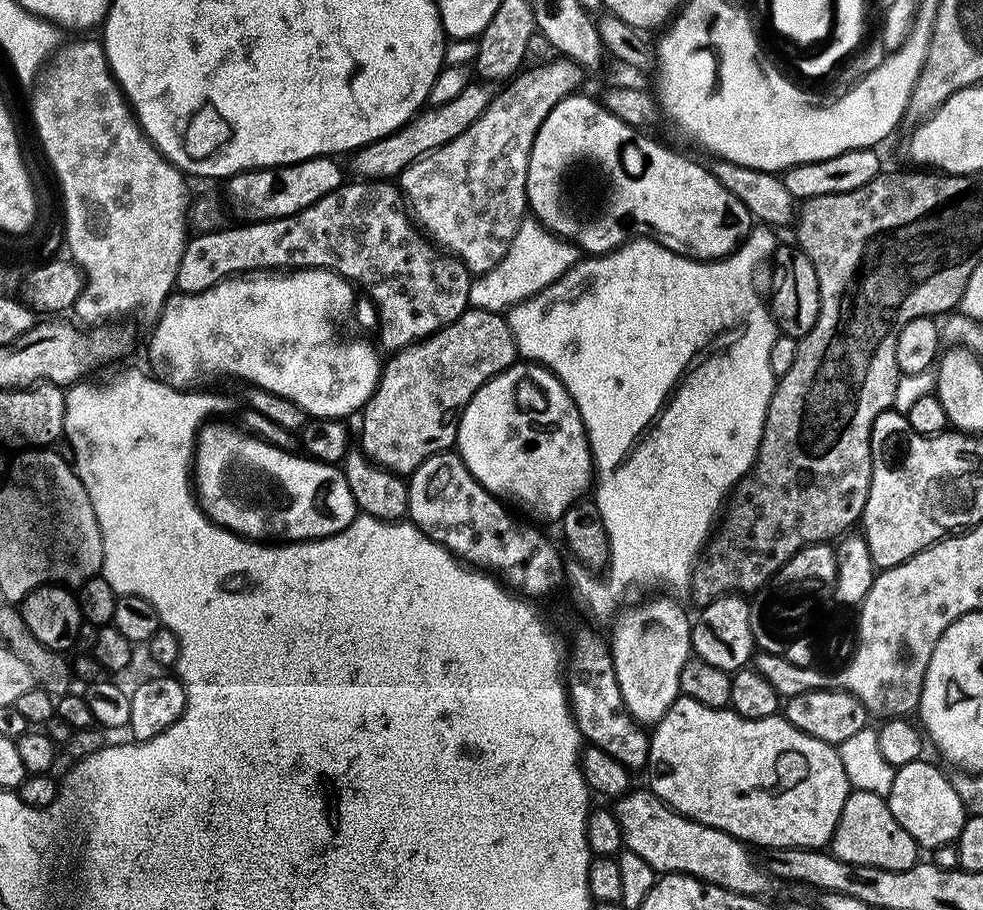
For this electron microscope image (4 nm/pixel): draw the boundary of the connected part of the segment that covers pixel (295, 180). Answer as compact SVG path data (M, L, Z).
M315 156L302 162L283 164L277 168L251 168L249 172L239 172L237 176L227 177L228 196L240 208L245 208L252 218L282 218L290 214L298 214L298 210L306 210L306 206L314 206L318 198L326 198L341 184L345 183L346 176L340 173L337 161L330 156Z

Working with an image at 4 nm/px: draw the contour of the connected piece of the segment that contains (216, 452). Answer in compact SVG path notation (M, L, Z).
M208 422L199 429L196 438L196 454L194 457L194 491L200 501L200 506L204 512L216 524L229 528L230 531L236 532L239 536L246 536L250 540L259 540L261 542L295 542L297 540L321 540L323 536L333 536L342 530L346 530L346 526L350 526L352 519L358 515L358 509L354 496L350 492L350 486L344 477L343 471L337 465L324 464L321 460L313 460L304 454L295 452L287 452L278 446L274 446L270 442L261 440L259 436L251 431L245 430L243 427L235 428L232 424L212 424L216 422Z

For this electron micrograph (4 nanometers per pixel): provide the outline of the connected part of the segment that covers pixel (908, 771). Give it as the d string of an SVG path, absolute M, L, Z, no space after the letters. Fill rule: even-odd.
M921 758L897 768L894 786L890 786L886 799L890 814L898 818L902 830L906 830L921 849L931 850L943 844L957 843L966 819L966 809L951 779L926 761Z

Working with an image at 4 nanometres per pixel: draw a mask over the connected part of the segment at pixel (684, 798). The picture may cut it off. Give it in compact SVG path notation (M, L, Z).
M681 695L679 699L673 702L669 709L666 710L666 714L659 720L657 724L651 729L650 739L648 741L648 762L646 765L646 773L648 772L648 784L647 787L652 791L657 798L659 798L663 804L668 804L676 812L681 812L683 816L689 816L691 820L697 820L700 824L705 824L711 828L717 828L723 832L729 832L731 836L735 836L737 840L743 840L749 845L755 846L755 844L761 844L761 849L771 850L774 848L819 848L823 849L825 845L831 841L834 830L838 826L838 818L842 814L842 806L846 806L846 798L850 791L850 785L846 778L846 770L842 770L842 758L839 751L833 745L822 742L818 738L814 738L810 734L806 734L802 730L795 728L792 723L784 719L783 715L777 714L770 718L758 718L757 720L751 720L750 718L742 718L739 714L732 711L731 707L711 708L708 705L703 705L702 702L695 701L694 698L686 695Z

